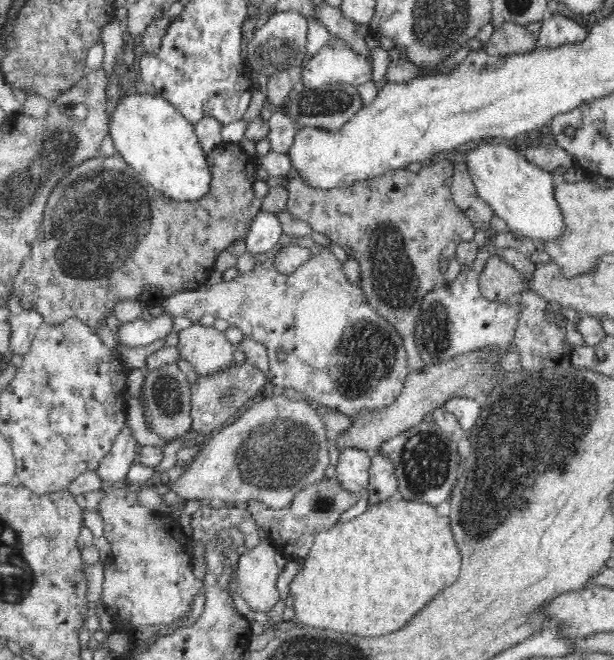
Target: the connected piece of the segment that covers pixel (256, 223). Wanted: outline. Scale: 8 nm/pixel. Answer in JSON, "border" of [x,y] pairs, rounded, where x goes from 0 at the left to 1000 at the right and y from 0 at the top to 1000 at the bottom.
{"border":[[[420,318],[397,361],[402,382],[435,383],[459,358],[456,335],[446,323]]]}

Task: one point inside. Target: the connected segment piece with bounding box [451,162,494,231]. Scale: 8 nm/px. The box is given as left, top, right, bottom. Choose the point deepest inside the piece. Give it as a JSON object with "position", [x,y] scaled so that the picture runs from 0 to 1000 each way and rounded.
{"position":[754,289]}

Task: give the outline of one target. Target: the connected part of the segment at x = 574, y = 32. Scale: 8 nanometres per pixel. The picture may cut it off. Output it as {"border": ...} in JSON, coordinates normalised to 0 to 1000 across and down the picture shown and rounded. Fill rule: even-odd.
{"border":[[[909,18],[889,27],[879,42],[875,67],[879,71],[912,71],[919,65],[941,65],[954,59],[956,47],[935,33],[932,27],[922,27]]]}

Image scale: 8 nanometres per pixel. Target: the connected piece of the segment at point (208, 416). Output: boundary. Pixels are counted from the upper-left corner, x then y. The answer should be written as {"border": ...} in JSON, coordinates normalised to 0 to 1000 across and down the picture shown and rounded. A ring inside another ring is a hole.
{"border":[[[401,547],[339,571],[326,570],[311,582],[311,653],[340,662],[381,636],[388,630],[389,618],[427,591],[433,579],[436,579],[433,567]]]}

